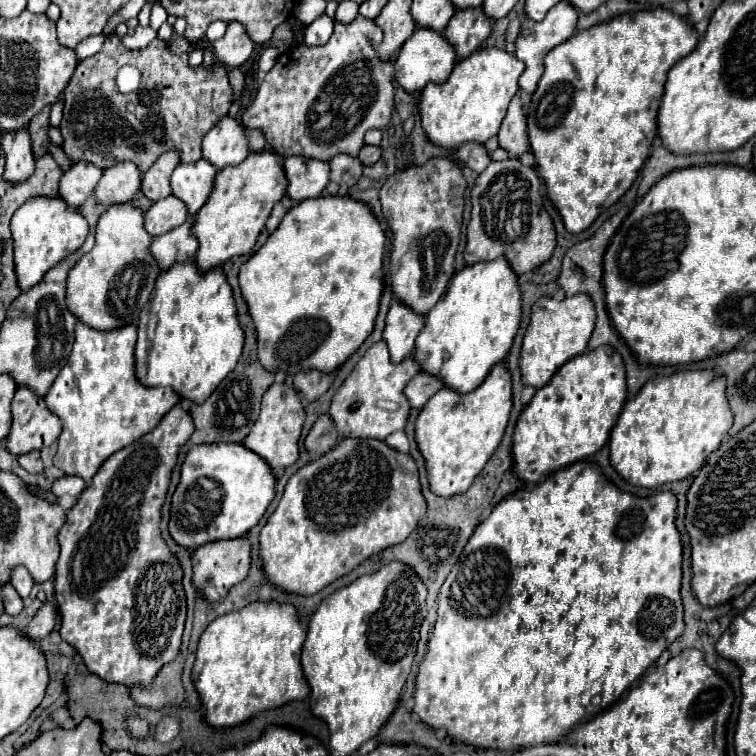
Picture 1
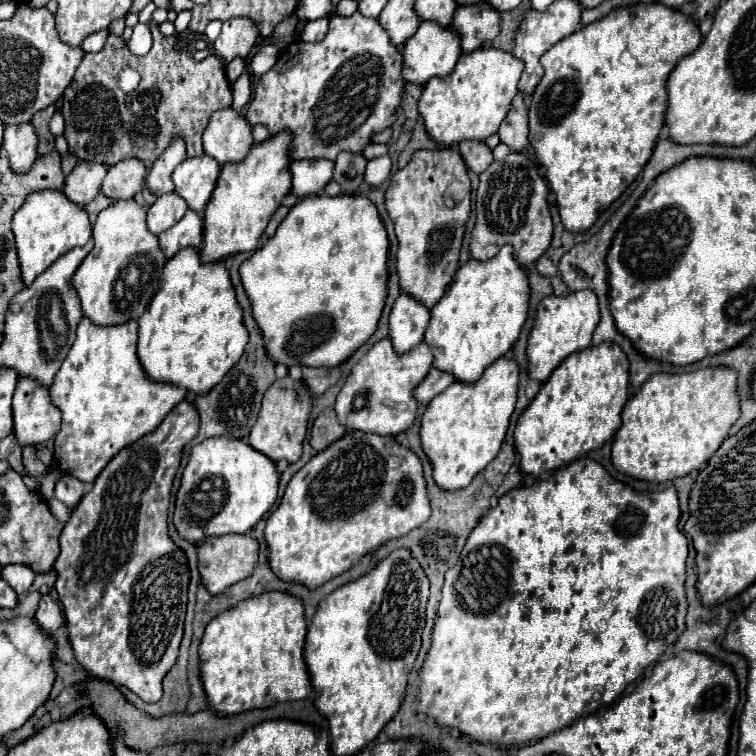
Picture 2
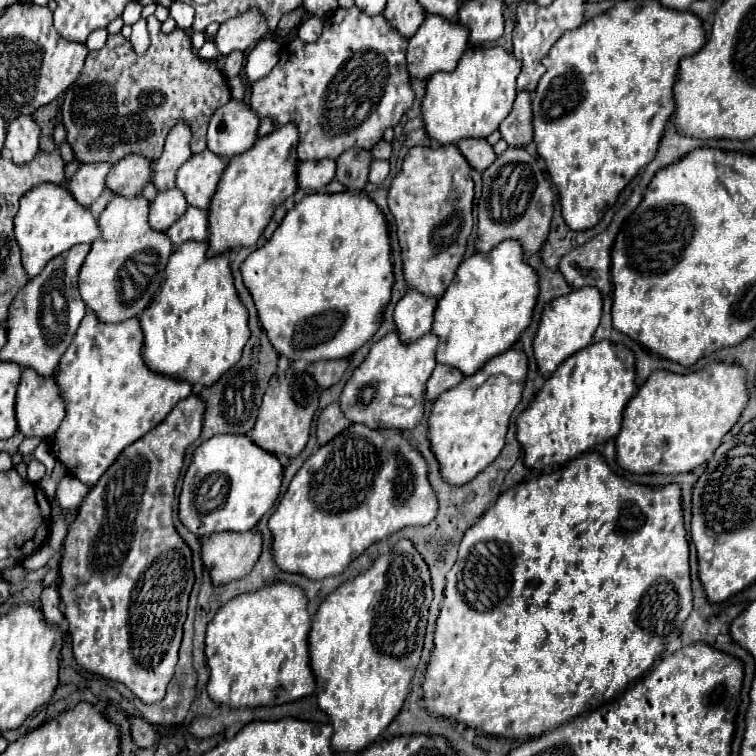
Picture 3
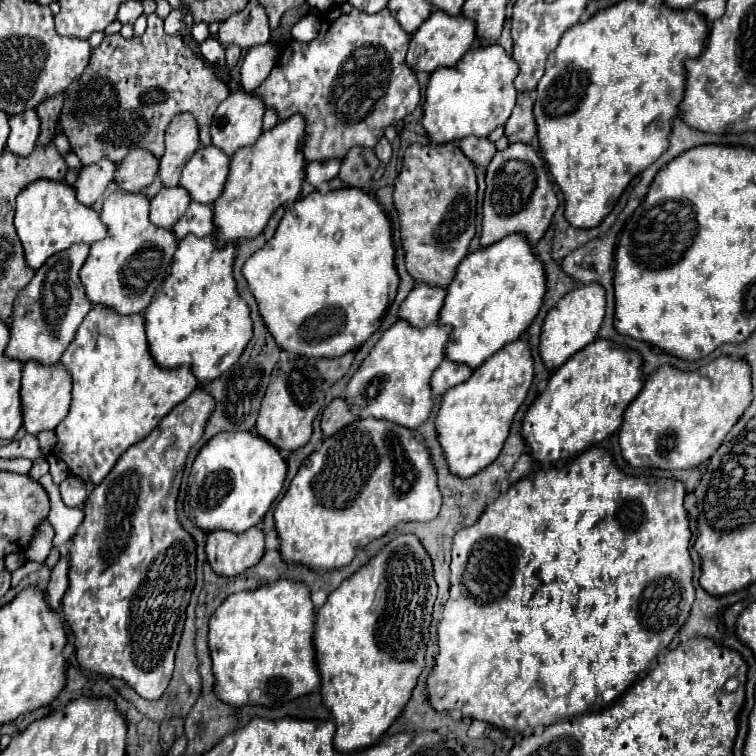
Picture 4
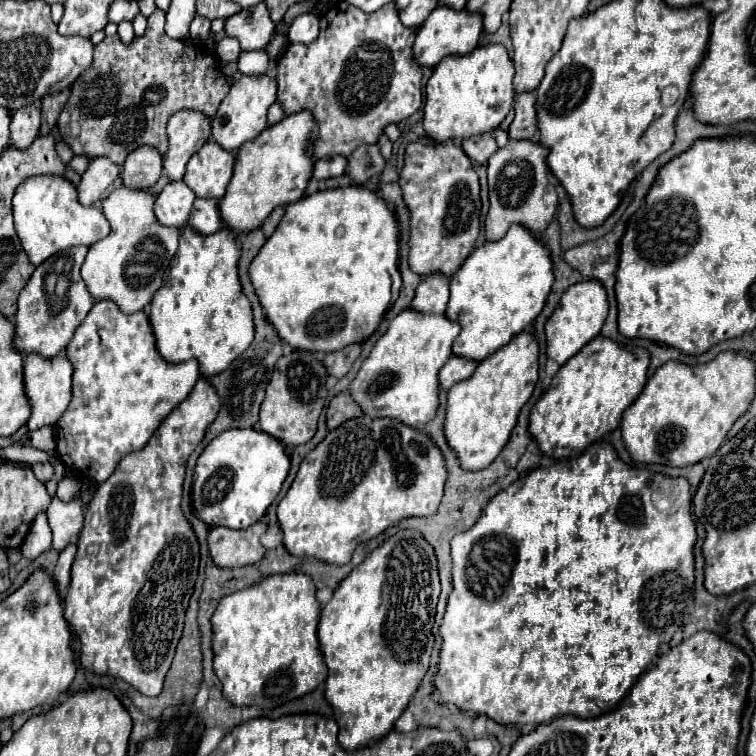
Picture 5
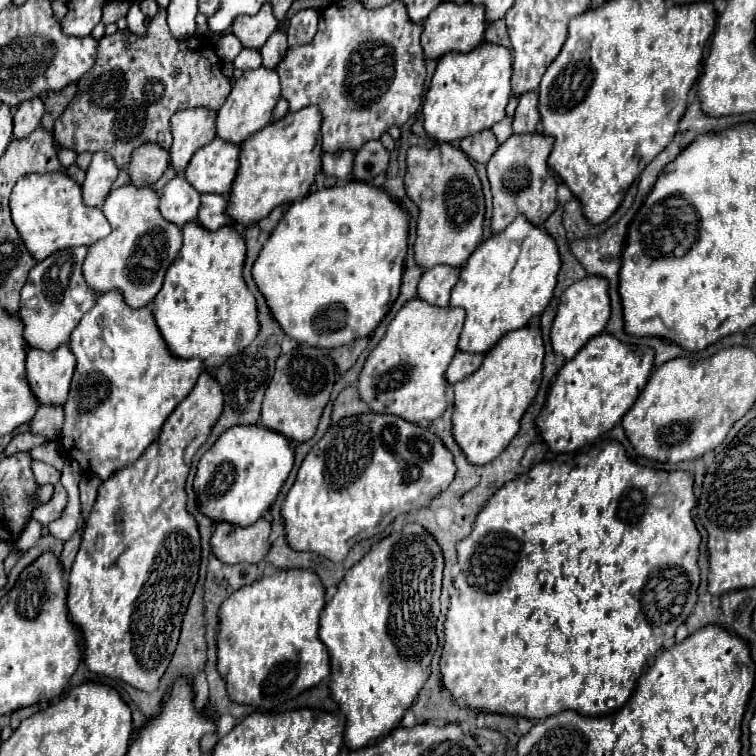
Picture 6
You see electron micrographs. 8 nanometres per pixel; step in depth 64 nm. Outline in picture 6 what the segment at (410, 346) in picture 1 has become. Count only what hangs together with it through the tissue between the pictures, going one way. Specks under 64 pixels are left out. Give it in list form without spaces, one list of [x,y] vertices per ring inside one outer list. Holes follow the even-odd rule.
[[[446,264],[428,268],[418,284],[418,296],[428,304],[448,306],[450,292],[458,280],[460,280],[460,268],[448,268]]]

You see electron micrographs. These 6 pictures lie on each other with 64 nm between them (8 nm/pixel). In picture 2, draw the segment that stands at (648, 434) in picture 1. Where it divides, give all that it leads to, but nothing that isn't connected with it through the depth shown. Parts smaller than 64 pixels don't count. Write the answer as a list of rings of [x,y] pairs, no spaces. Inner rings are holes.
[[[708,366],[688,374],[658,372],[626,402],[622,428],[612,442],[612,464],[638,480],[664,482],[704,466],[740,416],[732,368]]]

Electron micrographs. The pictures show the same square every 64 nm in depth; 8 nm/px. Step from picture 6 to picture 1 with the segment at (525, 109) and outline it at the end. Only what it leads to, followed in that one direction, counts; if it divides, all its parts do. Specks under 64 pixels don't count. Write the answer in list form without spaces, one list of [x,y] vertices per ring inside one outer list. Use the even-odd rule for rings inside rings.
[[[518,94],[510,102],[508,114],[498,132],[498,142],[500,142],[500,148],[508,150],[510,156],[522,156],[530,148],[526,116],[524,116],[524,108]]]

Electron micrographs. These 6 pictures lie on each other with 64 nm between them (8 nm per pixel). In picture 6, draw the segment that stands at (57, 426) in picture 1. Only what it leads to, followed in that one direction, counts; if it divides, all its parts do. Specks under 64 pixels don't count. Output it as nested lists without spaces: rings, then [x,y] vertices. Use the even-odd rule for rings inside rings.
[[[60,344],[56,352],[40,352],[30,348],[26,356],[26,372],[32,392],[42,404],[64,404],[74,374],[76,356],[68,344]]]

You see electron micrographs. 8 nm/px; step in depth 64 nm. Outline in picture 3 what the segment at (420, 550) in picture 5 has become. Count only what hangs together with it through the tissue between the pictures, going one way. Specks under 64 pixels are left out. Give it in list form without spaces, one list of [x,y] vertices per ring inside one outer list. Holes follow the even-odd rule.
[[[398,540],[394,548],[388,554],[378,556],[366,572],[358,574],[350,582],[344,582],[328,594],[326,600],[322,600],[318,612],[314,614],[308,642],[310,664],[318,682],[318,706],[332,720],[332,750],[336,754],[360,752],[368,748],[398,716],[420,662],[430,602],[432,582],[428,564],[410,540]]]

